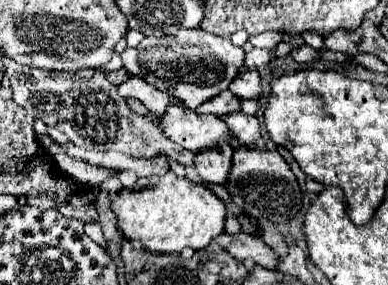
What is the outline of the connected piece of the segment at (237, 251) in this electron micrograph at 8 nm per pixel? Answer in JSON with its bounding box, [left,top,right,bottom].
[224,231,276,269]

